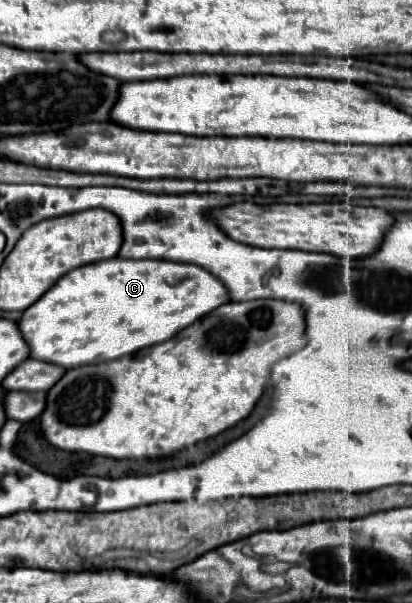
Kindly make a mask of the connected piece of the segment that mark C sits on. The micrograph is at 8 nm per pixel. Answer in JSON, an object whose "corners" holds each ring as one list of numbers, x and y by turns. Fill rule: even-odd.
{"corners":[[106,259,90,265,82,265,66,273,52,289,48,289,34,305,30,305,22,319,20,331,30,345,30,357,56,363,64,369,72,369,88,363,112,361,144,347,172,339,194,321,202,319,216,307,228,303,228,289,204,267,192,263,160,261,160,259]]}

